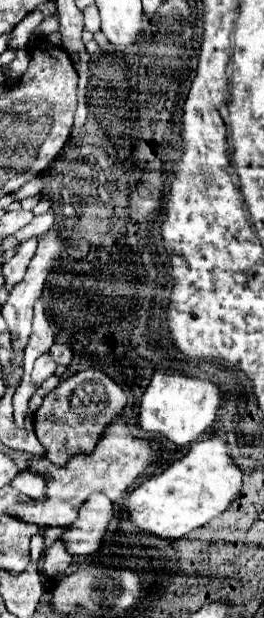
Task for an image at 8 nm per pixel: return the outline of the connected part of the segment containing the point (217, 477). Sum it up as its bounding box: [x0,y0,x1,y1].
[127,434,243,538]

